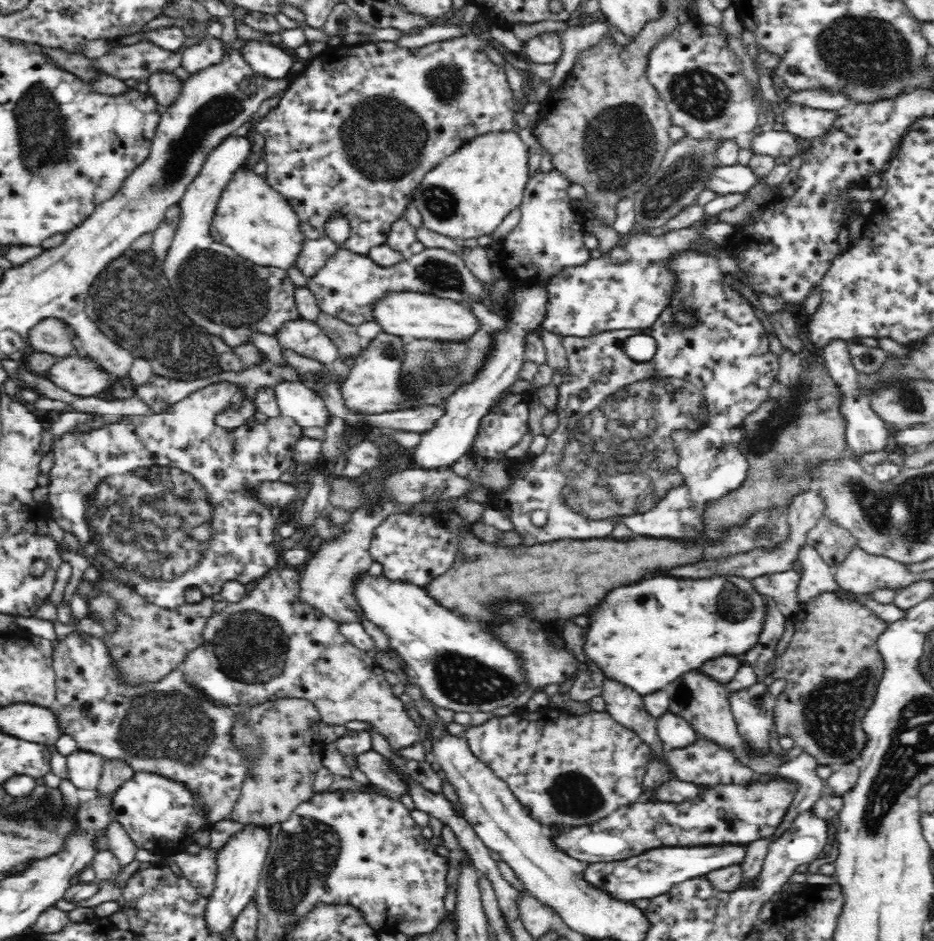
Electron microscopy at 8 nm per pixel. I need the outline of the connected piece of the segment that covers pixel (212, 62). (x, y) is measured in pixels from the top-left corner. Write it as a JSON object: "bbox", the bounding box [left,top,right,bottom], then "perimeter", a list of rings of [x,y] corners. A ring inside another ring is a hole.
{"bbox":[181,37,225,75],"perimeter":[[[209,37],[182,49],[181,66],[188,74],[196,75],[202,70],[220,64],[225,58],[220,39]]]}

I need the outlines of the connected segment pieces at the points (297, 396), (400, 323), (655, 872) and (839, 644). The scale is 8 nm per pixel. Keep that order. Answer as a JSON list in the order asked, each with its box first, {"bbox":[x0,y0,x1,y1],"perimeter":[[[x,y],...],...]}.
[{"bbox":[271,378,328,426],"perimeter":[[[281,378],[271,390],[279,412],[290,415],[300,426],[325,426],[328,409],[320,399],[312,393],[311,388],[302,381]]]},{"bbox":[369,289,480,338],"perimeter":[[[386,289],[369,302],[369,312],[383,333],[400,338],[466,338],[480,326],[470,309],[449,298],[438,298],[414,290]]]},{"bbox":[582,845,744,903],"perimeter":[[[740,845],[654,847],[618,861],[590,862],[582,870],[582,880],[591,888],[601,890],[611,900],[632,903],[637,898],[651,899],[659,894],[664,894],[686,879],[708,875],[712,870],[734,864],[734,862],[743,862],[743,856],[744,849]]]},{"bbox":[773,592,885,766],"perimeter":[[[834,592],[819,594],[819,596],[816,596],[813,600],[802,603],[799,609],[792,614],[789,619],[792,624],[794,624],[792,638],[790,638],[790,642],[788,642],[784,652],[778,658],[773,658],[773,678],[784,678],[784,688],[782,688],[782,692],[776,696],[774,708],[774,720],[777,728],[775,734],[792,738],[793,746],[798,746],[804,754],[807,754],[812,765],[837,766],[845,762],[854,761],[856,755],[861,751],[863,742],[865,741],[865,736],[863,736],[860,724],[860,716],[863,715],[862,712],[866,710],[866,707],[870,706],[870,700],[874,696],[877,680],[882,674],[882,661],[881,658],[879,658],[879,652],[876,648],[875,642],[878,636],[878,631],[885,627],[885,622],[878,618],[874,611],[864,606],[864,604],[842,600],[838,598]]]}]

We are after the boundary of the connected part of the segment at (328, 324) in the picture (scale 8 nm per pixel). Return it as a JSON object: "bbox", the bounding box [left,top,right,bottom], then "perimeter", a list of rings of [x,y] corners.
{"bbox":[317,312,360,354],"perimeter":[[[322,312],[317,324],[322,328],[329,338],[337,342],[341,354],[360,353],[360,336],[357,326],[335,318],[331,314]]]}

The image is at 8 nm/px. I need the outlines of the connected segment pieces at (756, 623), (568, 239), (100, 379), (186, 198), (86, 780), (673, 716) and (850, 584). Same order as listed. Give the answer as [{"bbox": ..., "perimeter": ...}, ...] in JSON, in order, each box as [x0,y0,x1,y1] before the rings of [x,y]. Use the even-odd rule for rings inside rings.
[{"bbox":[582,575,763,694],"perimeter":[[[732,575],[714,576],[708,580],[678,580],[678,578],[648,578],[634,584],[618,585],[606,591],[602,600],[584,612],[584,646],[582,650],[602,676],[638,692],[650,694],[674,680],[690,666],[702,666],[706,658],[716,658],[726,650],[748,652],[756,642],[763,619],[762,595],[748,584],[747,579]]]},{"bbox":[495,170,590,285],"perimeter":[[[555,170],[545,173],[538,171],[527,180],[523,197],[518,204],[521,219],[506,234],[496,247],[495,267],[504,278],[512,277],[523,285],[526,280],[548,281],[549,276],[560,267],[577,265],[590,259],[589,250],[583,243],[583,228],[580,212],[572,210],[566,188],[570,182],[564,180]]]},{"bbox":[46,353,116,396],"perimeter":[[[83,353],[59,358],[46,374],[65,390],[80,396],[104,394],[116,381],[108,369]]]},{"bbox":[161,133,303,350],"perimeter":[[[230,133],[227,134],[208,154],[206,155],[206,160],[202,163],[202,168],[199,170],[199,173],[196,175],[196,178],[186,187],[184,191],[183,197],[179,202],[179,207],[181,208],[181,220],[179,222],[178,230],[174,236],[174,240],[170,246],[170,250],[166,255],[166,258],[161,263],[161,267],[163,269],[164,275],[163,279],[170,281],[170,285],[172,285],[172,289],[174,289],[174,293],[176,293],[176,299],[178,299],[178,303],[182,305],[182,309],[188,317],[196,324],[199,324],[203,328],[207,329],[207,332],[210,332],[212,335],[218,336],[224,344],[226,344],[230,349],[239,350],[241,348],[245,348],[252,344],[255,341],[255,337],[259,335],[268,335],[272,337],[277,337],[283,332],[283,329],[288,326],[289,323],[296,323],[303,320],[300,311],[298,310],[298,303],[296,303],[296,284],[292,281],[292,278],[288,276],[285,270],[263,266],[260,267],[253,262],[250,262],[247,258],[240,256],[240,254],[233,252],[229,246],[226,246],[224,243],[220,241],[220,239],[215,239],[211,236],[209,232],[210,226],[212,226],[213,218],[215,215],[215,210],[222,196],[223,190],[228,186],[230,180],[236,176],[238,170],[241,170],[247,167],[247,161],[249,159],[249,155],[252,151],[252,140],[248,138],[247,135],[242,136],[242,134]]]},{"bbox":[66,751,104,789],"perimeter":[[[73,751],[66,755],[66,776],[76,788],[94,789],[99,785],[104,758],[86,751]]]},{"bbox":[657,709,695,750],"perimeter":[[[670,709],[657,716],[657,731],[662,741],[666,743],[666,750],[686,746],[695,737],[695,729],[688,719]]]},{"bbox":[833,546,918,594],"perimeter":[[[859,546],[833,569],[838,588],[854,594],[905,587],[914,583],[914,578],[918,578],[918,573],[912,572],[910,566],[887,556],[868,554]]]}]

